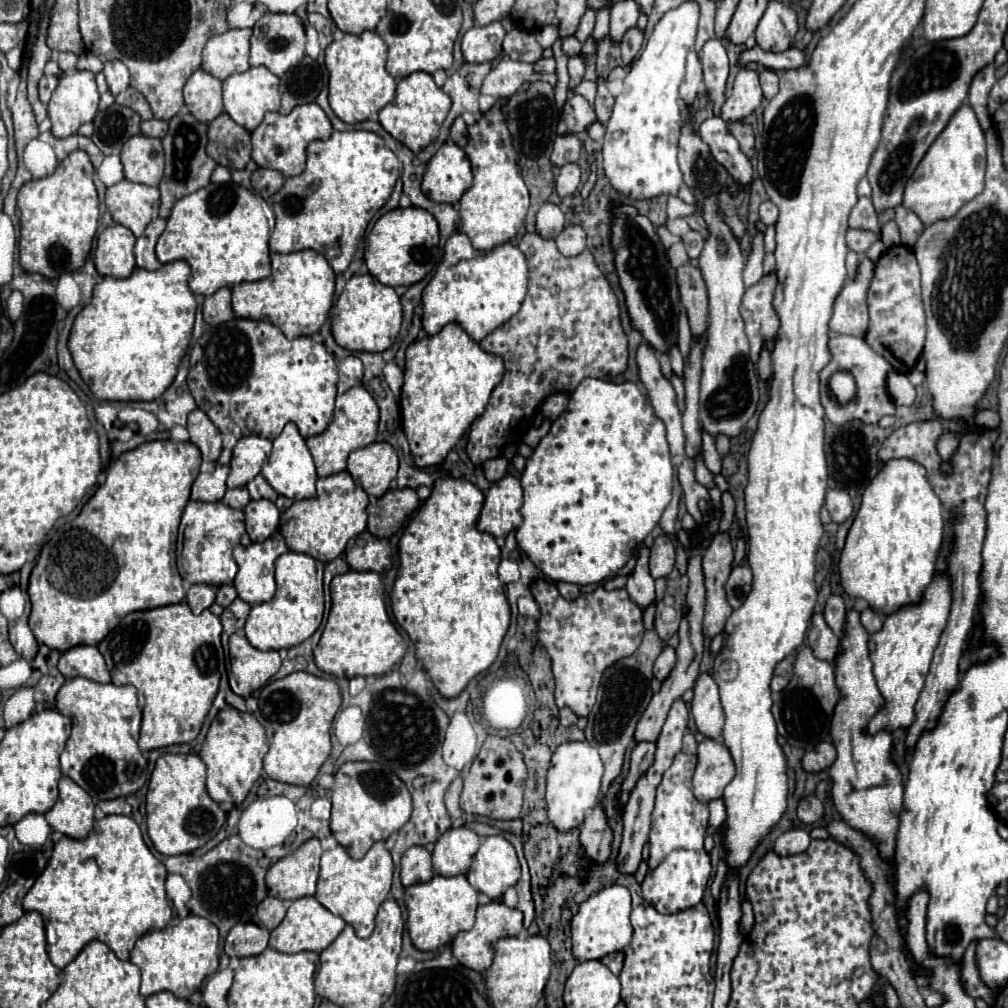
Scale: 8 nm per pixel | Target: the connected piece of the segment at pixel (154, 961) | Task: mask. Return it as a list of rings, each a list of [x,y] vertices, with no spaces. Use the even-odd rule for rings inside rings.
[[[187,915],[177,925],[167,925],[161,931],[149,931],[137,939],[131,951],[131,963],[141,969],[141,995],[149,997],[159,991],[171,991],[179,999],[187,999],[193,991],[199,991],[205,977],[215,973],[219,967],[219,931],[205,917]]]

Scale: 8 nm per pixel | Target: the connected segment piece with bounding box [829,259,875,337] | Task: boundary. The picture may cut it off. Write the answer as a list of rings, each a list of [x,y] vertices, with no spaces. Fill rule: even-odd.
[[[861,259],[859,273],[855,281],[847,281],[843,291],[835,301],[835,311],[831,319],[831,331],[863,337],[869,329],[869,311],[867,311],[867,289],[873,277],[873,263]]]

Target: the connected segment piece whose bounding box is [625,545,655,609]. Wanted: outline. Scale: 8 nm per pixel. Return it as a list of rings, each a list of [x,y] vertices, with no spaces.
[[[645,545],[639,547],[639,553],[637,553],[637,565],[633,569],[633,573],[629,575],[627,579],[627,585],[625,589],[629,591],[629,597],[641,607],[645,609],[649,603],[655,601],[655,581],[649,573],[649,549]]]

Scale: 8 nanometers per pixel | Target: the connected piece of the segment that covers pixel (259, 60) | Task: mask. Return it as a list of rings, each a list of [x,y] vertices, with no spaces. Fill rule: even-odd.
[[[265,13],[253,27],[251,35],[251,57],[249,65],[263,65],[277,77],[283,77],[283,73],[291,67],[295,67],[305,55],[305,29],[297,15],[273,15]]]

